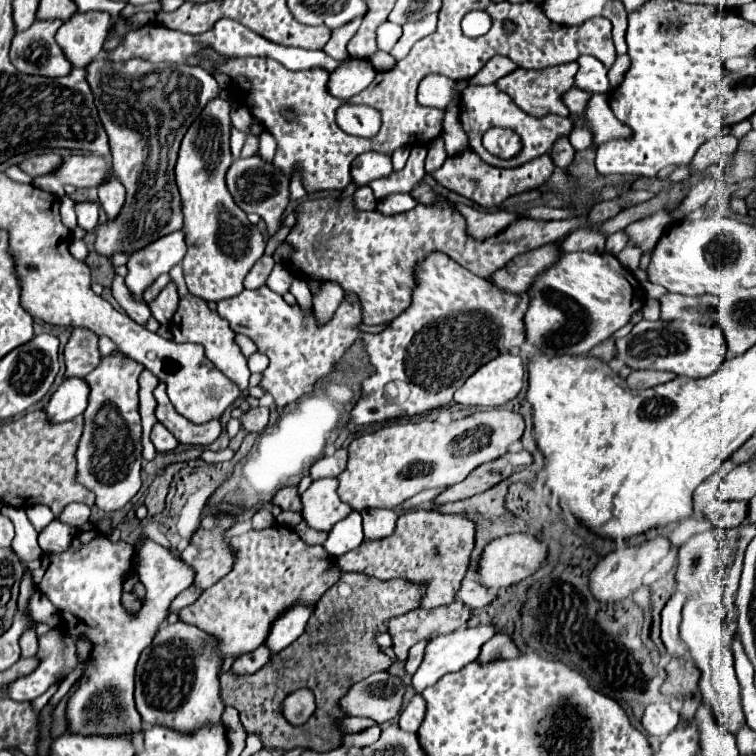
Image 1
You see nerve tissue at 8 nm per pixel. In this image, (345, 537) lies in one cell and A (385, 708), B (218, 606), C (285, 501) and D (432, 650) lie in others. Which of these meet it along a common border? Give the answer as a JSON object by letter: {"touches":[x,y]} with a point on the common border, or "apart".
{"A":"apart","B":{"touches":[330,553]},"C":"apart","D":"apart"}

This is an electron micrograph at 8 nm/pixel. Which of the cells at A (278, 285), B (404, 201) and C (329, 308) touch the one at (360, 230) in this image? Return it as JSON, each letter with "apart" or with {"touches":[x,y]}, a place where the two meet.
{"A":{"touches":[292,270]},"B":{"touches":[396,213]},"C":{"touches":[335,283]}}

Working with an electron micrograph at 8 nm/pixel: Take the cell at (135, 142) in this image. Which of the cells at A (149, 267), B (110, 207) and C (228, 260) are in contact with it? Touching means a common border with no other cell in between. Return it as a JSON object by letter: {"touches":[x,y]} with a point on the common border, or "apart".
{"A":{"touches":[155,239]},"B":{"touches":[125,198]},"C":{"touches":[176,160]}}

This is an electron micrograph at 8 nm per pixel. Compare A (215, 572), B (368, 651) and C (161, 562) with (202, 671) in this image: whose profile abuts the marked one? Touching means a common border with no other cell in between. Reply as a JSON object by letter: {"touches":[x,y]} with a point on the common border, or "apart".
{"A":"apart","B":{"touches":[220,691]},"C":{"touches":[134,675]}}

